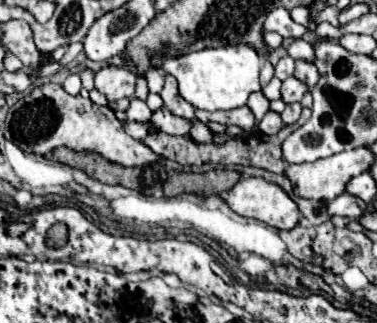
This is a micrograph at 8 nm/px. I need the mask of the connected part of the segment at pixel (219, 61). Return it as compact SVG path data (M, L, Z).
M228 45L218 49L202 49L184 57L154 57L154 65L174 75L180 85L180 95L194 107L206 111L228 111L244 107L248 95L260 91L260 55L250 45Z

